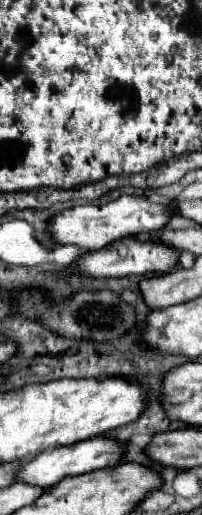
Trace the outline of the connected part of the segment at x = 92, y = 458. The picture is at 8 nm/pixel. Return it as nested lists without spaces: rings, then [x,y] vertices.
[[[96,436],[92,440],[84,440],[84,442],[76,442],[70,446],[60,446],[54,450],[46,450],[38,456],[34,456],[30,462],[26,462],[18,472],[16,472],[16,482],[20,484],[30,484],[30,486],[38,486],[38,488],[48,488],[56,482],[60,482],[64,476],[78,476],[78,474],[86,474],[86,472],[94,472],[98,468],[106,468],[112,462],[116,462],[122,454],[122,444],[104,438],[104,436]]]

